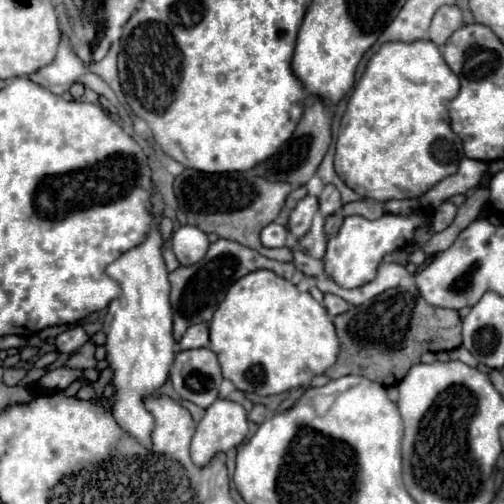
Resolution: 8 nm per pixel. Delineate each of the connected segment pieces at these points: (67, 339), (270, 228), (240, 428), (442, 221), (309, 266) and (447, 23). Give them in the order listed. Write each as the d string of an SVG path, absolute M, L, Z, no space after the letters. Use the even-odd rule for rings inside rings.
M74 327L74 329L68 329L56 337L56 347L62 355L70 355L70 353L78 351L86 341L88 341L88 335L84 333L84 329Z
M270 223L262 229L260 233L260 239L264 243L264 247L284 247L284 241L286 241L286 233L288 229L284 225L278 225L278 223Z
M216 399L196 427L190 455L196 467L206 467L216 453L226 453L238 447L248 433L248 419L242 405Z
M442 203L434 215L434 229L446 229L454 221L454 215L456 215L456 205Z
M294 251L294 261L292 263L296 265L298 271L302 271L302 273L306 273L310 277L318 277L318 275L324 273L324 263L320 259L310 257L304 251Z
M456 5L440 7L432 19L428 39L438 47L442 47L448 41L448 35L452 35L452 31L456 31L456 27L462 27L462 25L464 25L462 13Z

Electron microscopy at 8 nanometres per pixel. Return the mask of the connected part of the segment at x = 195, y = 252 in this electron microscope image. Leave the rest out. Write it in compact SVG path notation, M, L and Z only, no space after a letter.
M182 225L172 235L172 249L180 265L198 263L210 247L208 235L194 225Z

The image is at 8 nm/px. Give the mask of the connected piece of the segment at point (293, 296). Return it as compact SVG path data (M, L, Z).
M254 271L238 279L226 293L226 299L218 305L210 321L210 349L216 353L224 379L232 381L236 389L256 395L280 395L292 389L306 387L316 375L328 371L340 353L336 339L336 327L326 307L318 303L310 293L302 293L296 285L274 271Z

